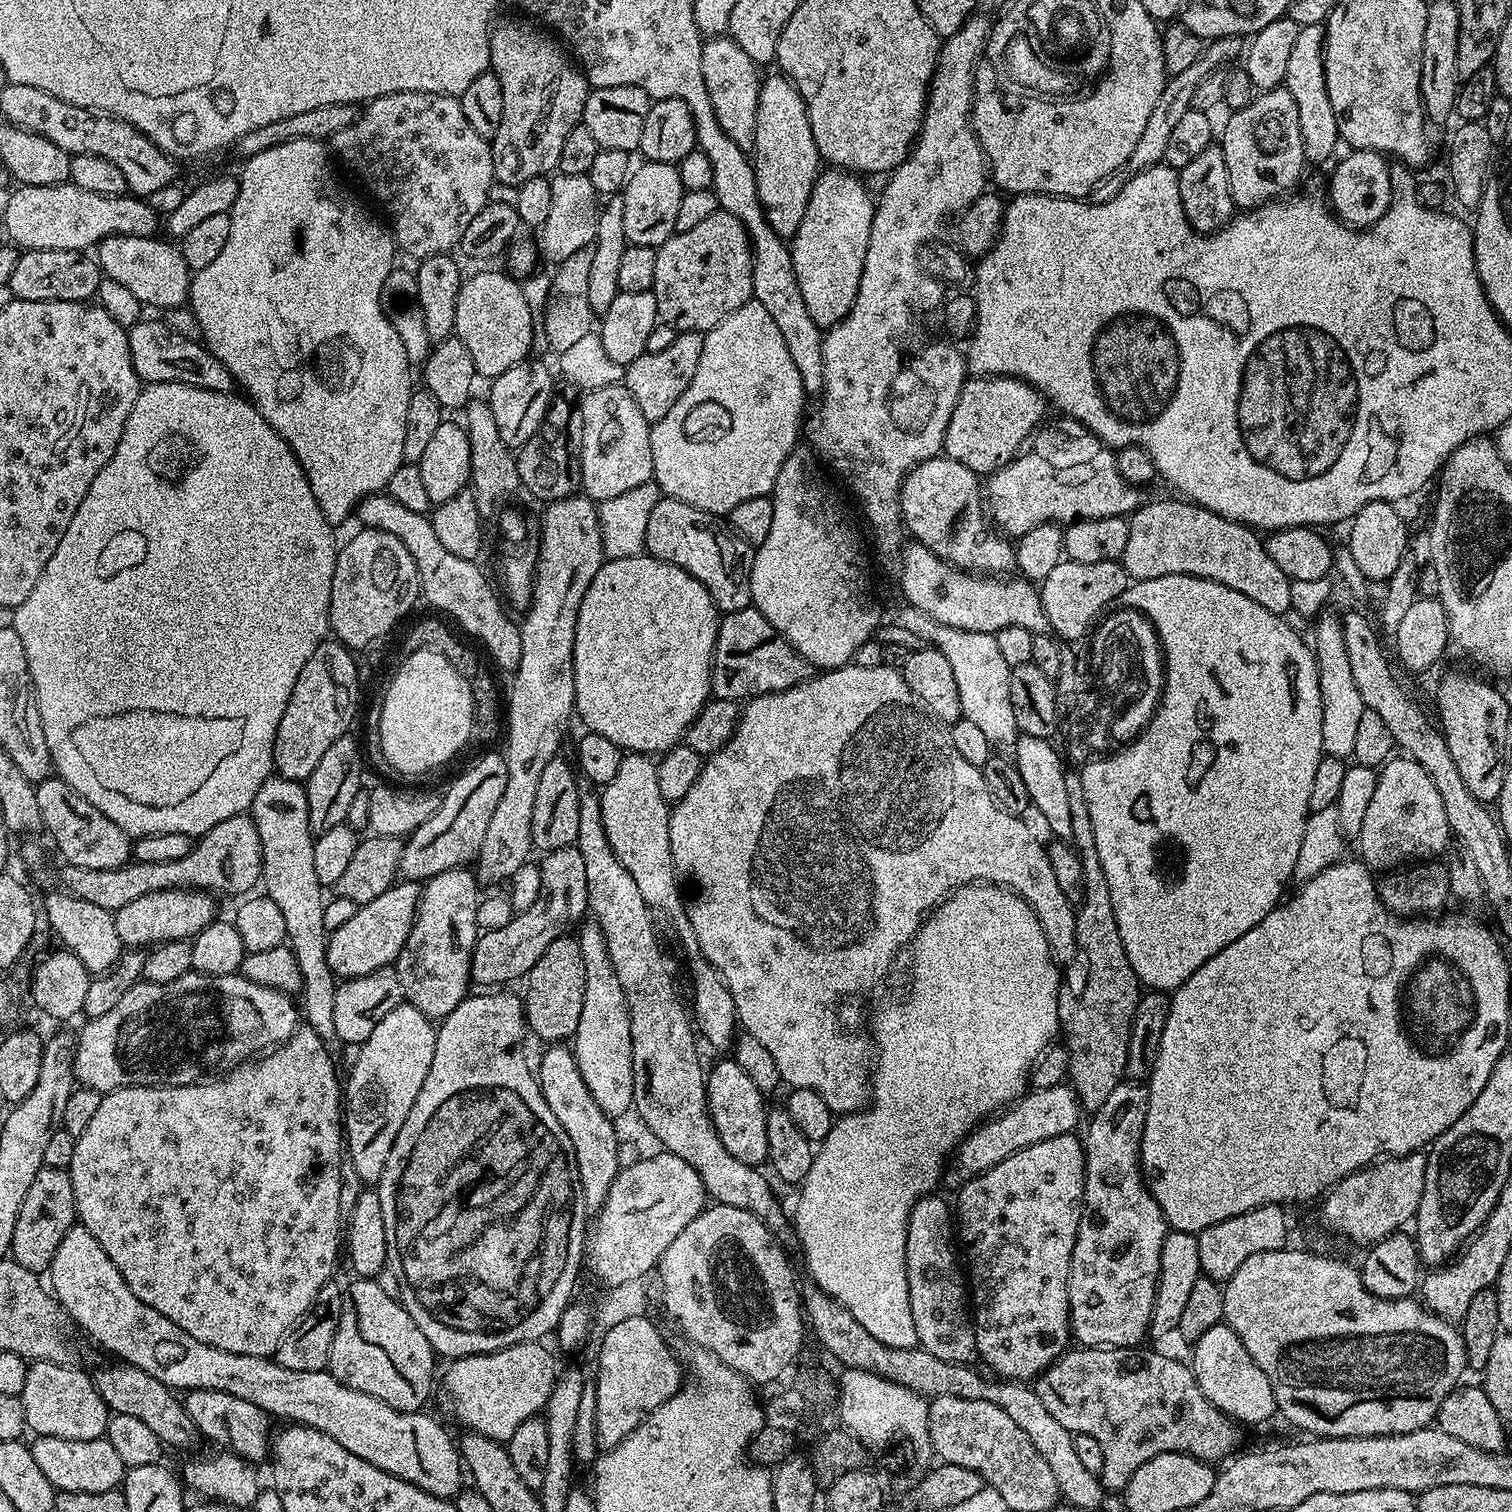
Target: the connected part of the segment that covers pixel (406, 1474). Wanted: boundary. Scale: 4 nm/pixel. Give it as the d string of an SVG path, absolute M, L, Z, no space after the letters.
M77 1222L62 1238L61 1245L54 1254L54 1262L50 1269L50 1291L56 1301L68 1312L68 1317L81 1333L89 1332L108 1352L113 1352L123 1363L133 1364L138 1370L158 1378L158 1382L173 1390L222 1390L226 1394L234 1394L234 1398L246 1398L246 1402L254 1402L269 1417L281 1416L284 1422L304 1424L307 1428L318 1430L322 1434L330 1434L338 1446L346 1446L350 1454L358 1454L366 1462L378 1466L378 1470L386 1470L386 1474L394 1474L422 1490L435 1496L455 1497L461 1491L460 1472L462 1476L462 1457L457 1441L435 1420L427 1416L427 1411L399 1412L378 1398L370 1398L370 1394L362 1394L362 1390L348 1388L332 1377L332 1373L311 1372L310 1370L286 1370L286 1366L276 1363L275 1359L250 1354L230 1354L226 1350L218 1350L218 1346L210 1346L206 1342L198 1342L194 1334L186 1334L182 1326L174 1326L170 1318L158 1314L154 1306L146 1306L126 1286L126 1278L110 1262L110 1254L98 1246L98 1238L90 1234L83 1224Z

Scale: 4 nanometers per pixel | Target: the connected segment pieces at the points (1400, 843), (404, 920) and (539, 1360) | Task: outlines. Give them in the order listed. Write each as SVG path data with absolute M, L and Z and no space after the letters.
M1396 759L1385 760L1379 769L1374 794L1367 800L1366 814L1360 823L1358 856L1372 870L1396 870L1409 862L1431 861L1450 843L1442 794L1438 794L1434 782L1430 782L1430 774L1414 759Z
M416 882L392 884L386 894L374 898L374 902L359 905L350 922L331 929L328 936L328 969L333 976L351 978L395 965L406 938L410 938L416 909L420 907L421 891L421 885Z
M525 1342L496 1352L483 1352L473 1356L462 1356L451 1361L444 1376L444 1392L452 1403L452 1412L469 1432L477 1432L491 1440L506 1442L522 1422L539 1417L547 1409L548 1399L556 1384L558 1367L556 1360L543 1348L540 1342Z

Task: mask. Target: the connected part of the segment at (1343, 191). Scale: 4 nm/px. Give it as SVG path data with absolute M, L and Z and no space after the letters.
M1358 148L1341 160L1336 160L1332 181L1328 184L1327 203L1337 220L1354 228L1370 228L1390 206L1390 168L1384 153L1373 148Z

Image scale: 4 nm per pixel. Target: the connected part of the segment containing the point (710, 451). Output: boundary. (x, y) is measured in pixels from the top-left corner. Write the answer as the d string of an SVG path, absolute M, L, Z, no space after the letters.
M753 298L747 304L738 306L738 310L734 310L734 314L722 318L722 322L718 322L718 326L714 326L709 332L704 333L702 358L698 362L698 371L694 373L690 386L686 386L682 398L678 398L678 402L674 402L674 407L666 413L666 418L662 418L657 424L650 427L652 479L647 480L642 486L634 486L634 490L626 490L626 494L618 494L614 498L599 501L600 533L605 557L617 560L618 558L645 555L646 526L650 522L650 514L654 511L654 506L658 506L658 502L662 498L662 493L665 497L681 500L698 510L721 518L727 517L728 512L734 510L734 506L738 506L738 502L747 502L749 498L769 495L778 478L778 470L782 470L782 462L786 462L786 458L797 447L796 435L800 432L800 419L804 416L804 399L806 399L806 393L802 386L802 378L798 374L798 366L794 366L794 361L790 358L790 350L786 350L786 341L782 338L778 325L774 323L774 318L770 318L768 311L756 299Z

